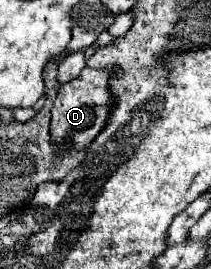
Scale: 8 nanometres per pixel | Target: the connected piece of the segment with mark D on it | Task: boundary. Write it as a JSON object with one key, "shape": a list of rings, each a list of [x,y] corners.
{"shape":[[[85,66],[77,78],[65,82],[59,88],[57,100],[51,110],[53,142],[63,142],[67,138],[73,138],[73,146],[77,150],[83,150],[95,140],[95,136],[107,126],[107,118],[115,104],[115,96],[109,86],[111,78],[113,78],[113,70],[97,70],[97,68]]]}

